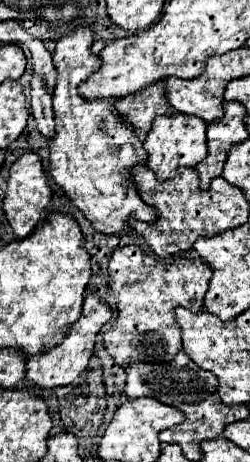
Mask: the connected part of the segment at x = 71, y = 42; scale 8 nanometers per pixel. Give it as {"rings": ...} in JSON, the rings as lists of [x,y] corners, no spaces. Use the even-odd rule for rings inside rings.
{"rings":[[[78,24],[72,32],[64,34],[56,42],[54,66],[56,66],[56,86],[52,90],[56,134],[48,140],[50,146],[50,176],[58,186],[64,188],[68,198],[84,212],[92,226],[102,234],[120,234],[128,230],[126,220],[136,216],[136,220],[152,222],[156,210],[146,206],[134,182],[124,174],[136,162],[146,162],[146,152],[134,126],[118,114],[118,98],[88,100],[78,94],[78,86],[88,80],[98,68],[100,58],[92,54],[90,46],[94,42],[94,32],[88,24]]]}

